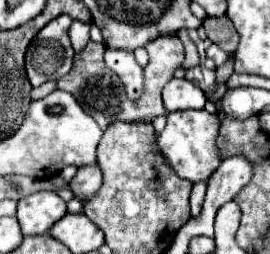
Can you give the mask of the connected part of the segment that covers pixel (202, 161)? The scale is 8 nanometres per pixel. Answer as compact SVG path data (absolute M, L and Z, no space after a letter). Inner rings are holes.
M205 109L175 111L167 115L167 125L157 137L157 143L163 157L169 161L169 165L179 177L189 179L191 183L199 183L207 181L221 165L221 157L217 157L217 143L215 143L217 135L219 135L219 117L215 113L207 113Z

